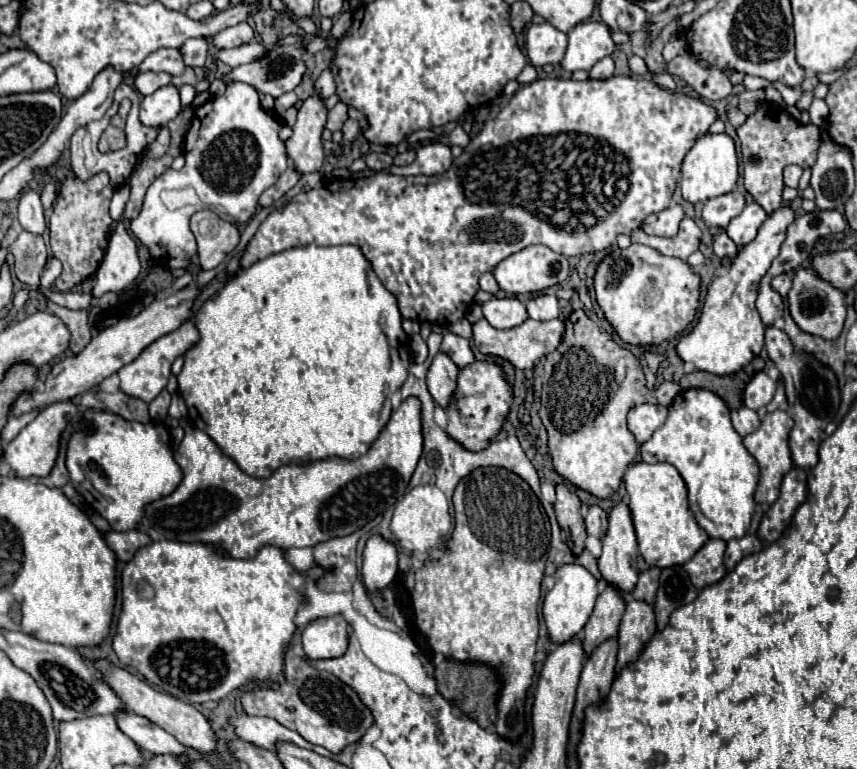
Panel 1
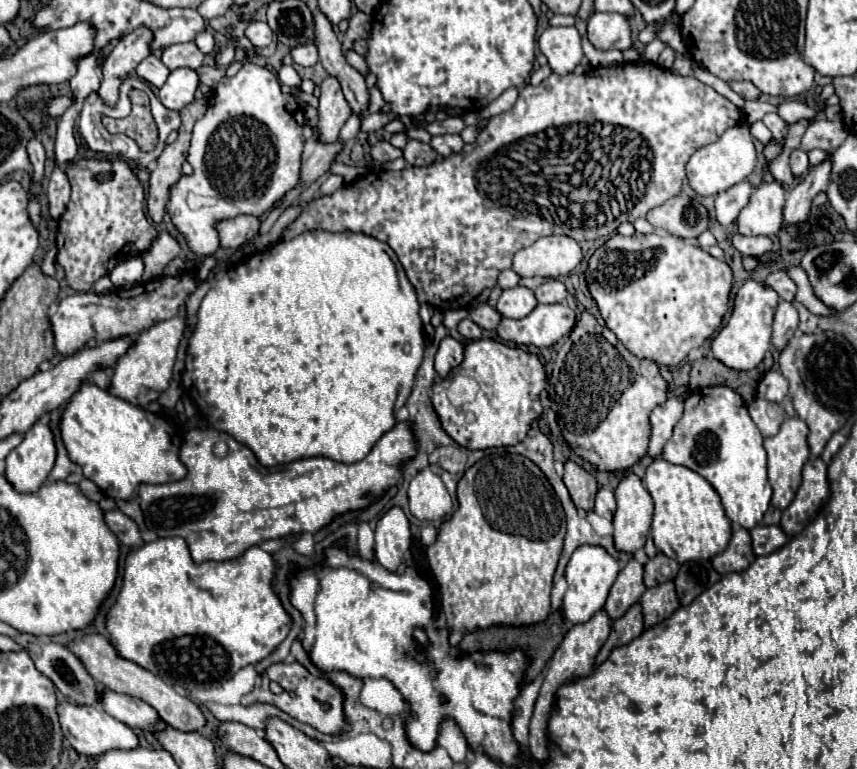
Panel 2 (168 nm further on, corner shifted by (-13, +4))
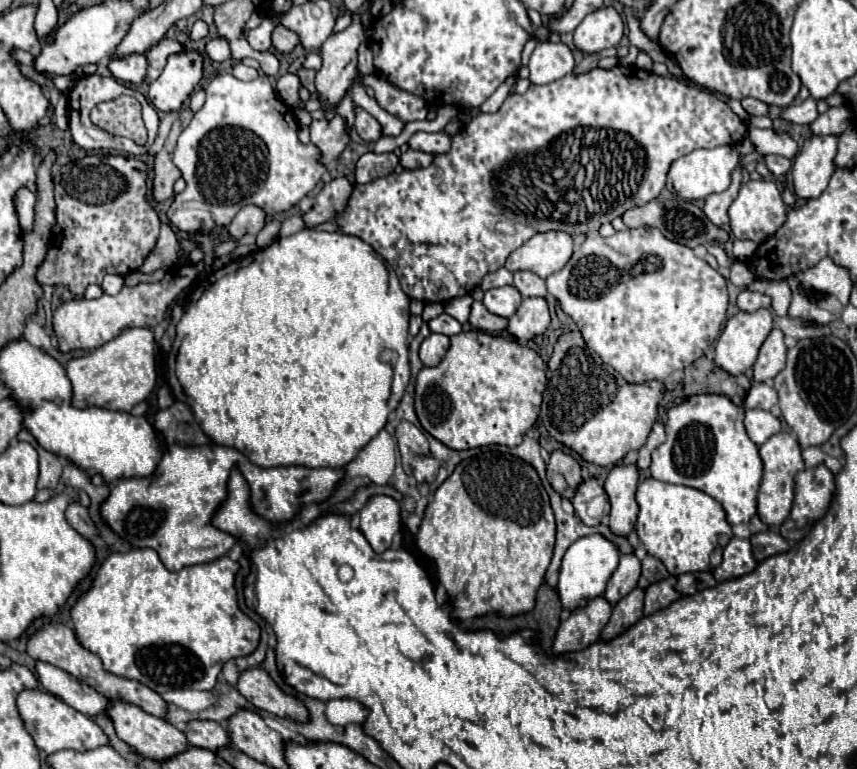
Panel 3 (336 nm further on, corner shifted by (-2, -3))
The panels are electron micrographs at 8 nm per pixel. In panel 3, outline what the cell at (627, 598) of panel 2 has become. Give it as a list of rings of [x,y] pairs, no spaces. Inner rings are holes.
[[[623,554],[617,570],[607,582],[607,590],[603,596],[611,604],[619,602],[623,596],[627,596],[637,586],[639,576],[641,576],[641,560],[635,554]]]

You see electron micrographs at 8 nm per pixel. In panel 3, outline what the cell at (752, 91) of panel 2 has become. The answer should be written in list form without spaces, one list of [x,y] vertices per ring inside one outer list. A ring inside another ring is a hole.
[[[743,98],[741,100],[743,108],[751,114],[751,116],[767,116],[769,114],[769,106],[761,100],[755,100],[755,98]]]

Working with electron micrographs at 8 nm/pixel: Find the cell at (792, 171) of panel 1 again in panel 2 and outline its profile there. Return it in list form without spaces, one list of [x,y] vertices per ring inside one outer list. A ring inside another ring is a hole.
[[[802,149],[792,151],[792,155],[790,155],[790,169],[792,169],[792,173],[794,173],[796,177],[802,177],[804,173],[808,173],[810,163],[808,163],[806,151],[802,151]]]

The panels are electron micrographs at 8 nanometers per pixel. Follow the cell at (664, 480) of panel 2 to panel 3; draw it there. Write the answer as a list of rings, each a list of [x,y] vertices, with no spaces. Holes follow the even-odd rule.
[[[647,478],[637,488],[637,504],[641,508],[637,518],[639,540],[645,544],[651,556],[659,558],[665,564],[669,574],[679,576],[685,572],[711,572],[715,566],[719,566],[723,548],[733,538],[733,532],[731,532],[731,524],[727,522],[727,514],[723,506],[715,498],[707,496],[701,490],[693,490],[689,486],[677,486],[655,478]]]

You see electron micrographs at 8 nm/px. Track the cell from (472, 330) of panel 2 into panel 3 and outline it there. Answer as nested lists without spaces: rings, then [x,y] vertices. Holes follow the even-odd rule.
[[[443,312],[437,318],[429,320],[429,330],[431,332],[439,332],[439,334],[447,334],[447,336],[453,336],[453,334],[459,334],[463,328],[461,328],[461,324],[453,316],[449,316],[449,314]]]

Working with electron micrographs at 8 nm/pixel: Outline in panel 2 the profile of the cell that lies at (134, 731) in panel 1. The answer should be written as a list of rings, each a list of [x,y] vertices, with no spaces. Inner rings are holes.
[[[104,689],[100,705],[106,713],[110,713],[112,717],[116,717],[118,721],[126,723],[132,729],[142,729],[146,733],[148,731],[158,733],[158,731],[166,729],[166,723],[160,719],[158,711],[154,707],[150,707],[148,703],[144,703],[142,699]]]

